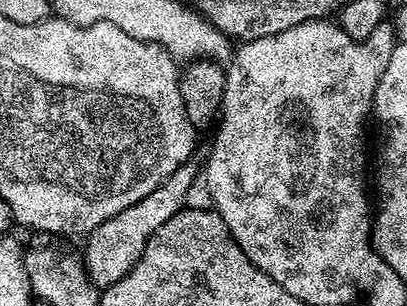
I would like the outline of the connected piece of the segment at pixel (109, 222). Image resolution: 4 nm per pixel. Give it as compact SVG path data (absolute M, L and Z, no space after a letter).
M194 162L181 164L177 170L170 175L152 194L140 198L132 206L120 210L120 214L112 214L100 226L93 228L85 237L86 252L84 259L86 269L90 275L91 282L100 290L109 290L120 283L134 268L136 262L142 257L142 250L151 234L158 230L168 218L182 211L185 202L185 194L192 186L194 180L199 179L200 168Z

